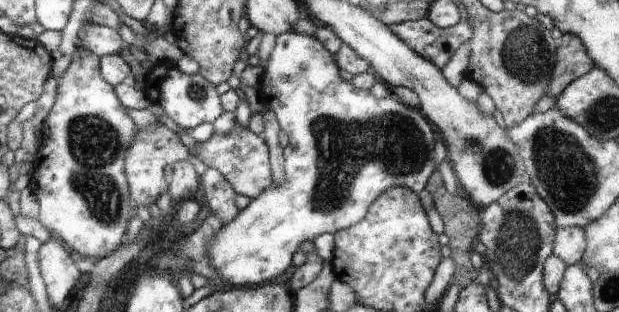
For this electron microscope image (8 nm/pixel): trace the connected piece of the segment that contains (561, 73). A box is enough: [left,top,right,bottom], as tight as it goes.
[546,32,596,98]

